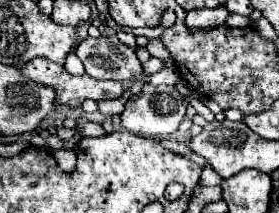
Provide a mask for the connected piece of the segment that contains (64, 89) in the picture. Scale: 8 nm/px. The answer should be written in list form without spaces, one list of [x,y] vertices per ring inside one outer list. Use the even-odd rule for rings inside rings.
[[[32,59],[30,63],[20,67],[20,73],[44,87],[54,89],[56,103],[68,105],[68,107],[80,107],[84,99],[120,99],[122,95],[122,83],[118,81],[96,81],[90,75],[72,77],[66,73],[62,65],[50,63],[50,59]]]

